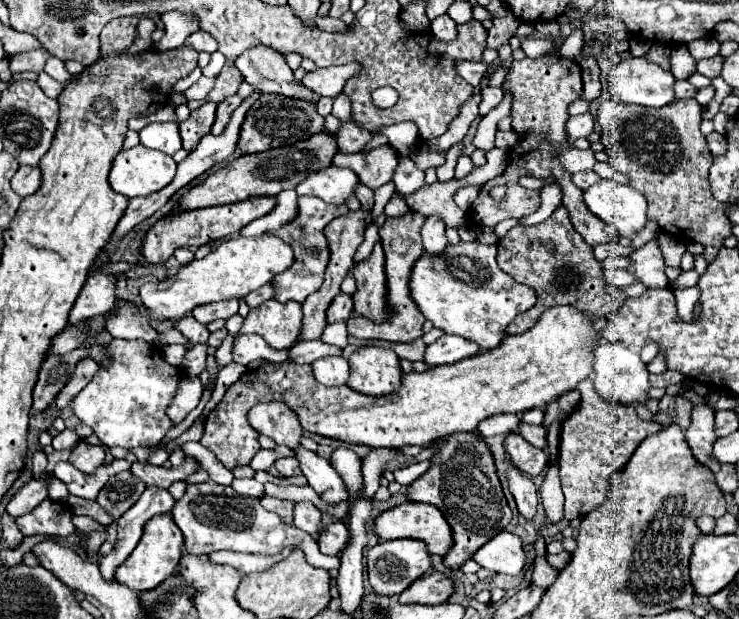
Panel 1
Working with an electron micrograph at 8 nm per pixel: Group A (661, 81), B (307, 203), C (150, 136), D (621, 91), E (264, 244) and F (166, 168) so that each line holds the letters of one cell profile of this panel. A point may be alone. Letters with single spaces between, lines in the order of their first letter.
A D
B
C
E
F

